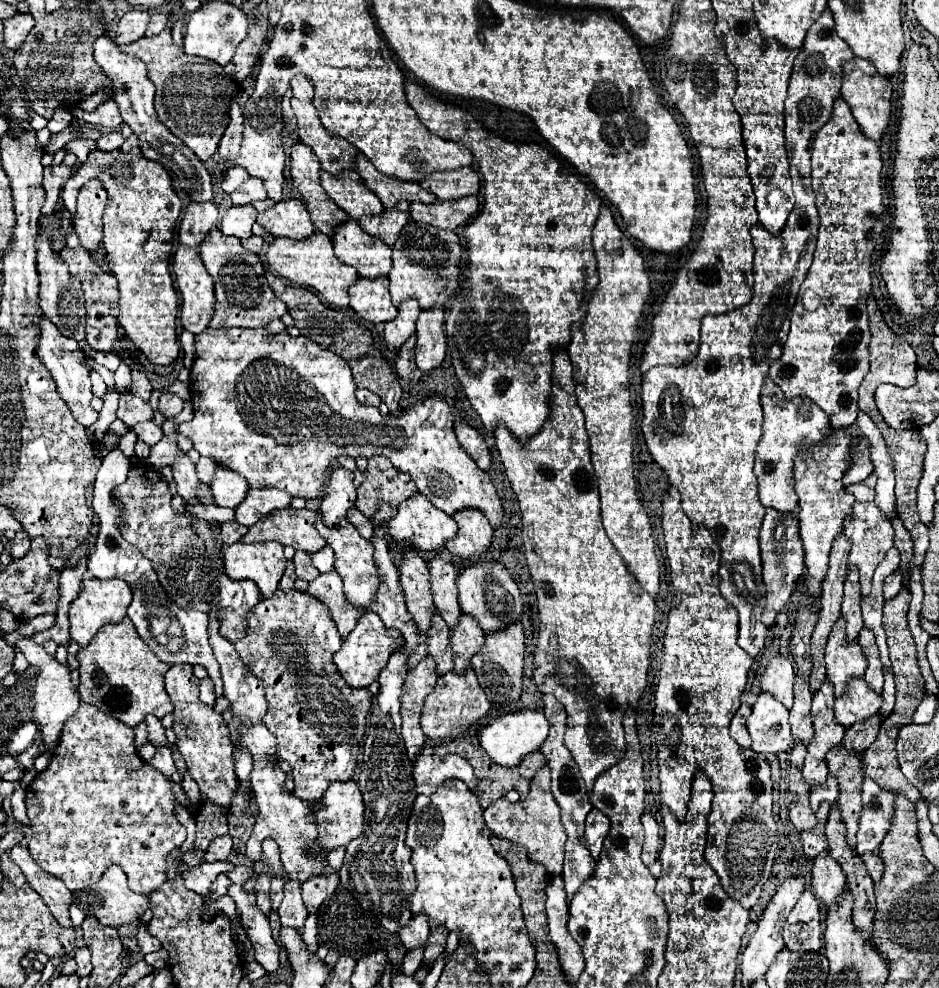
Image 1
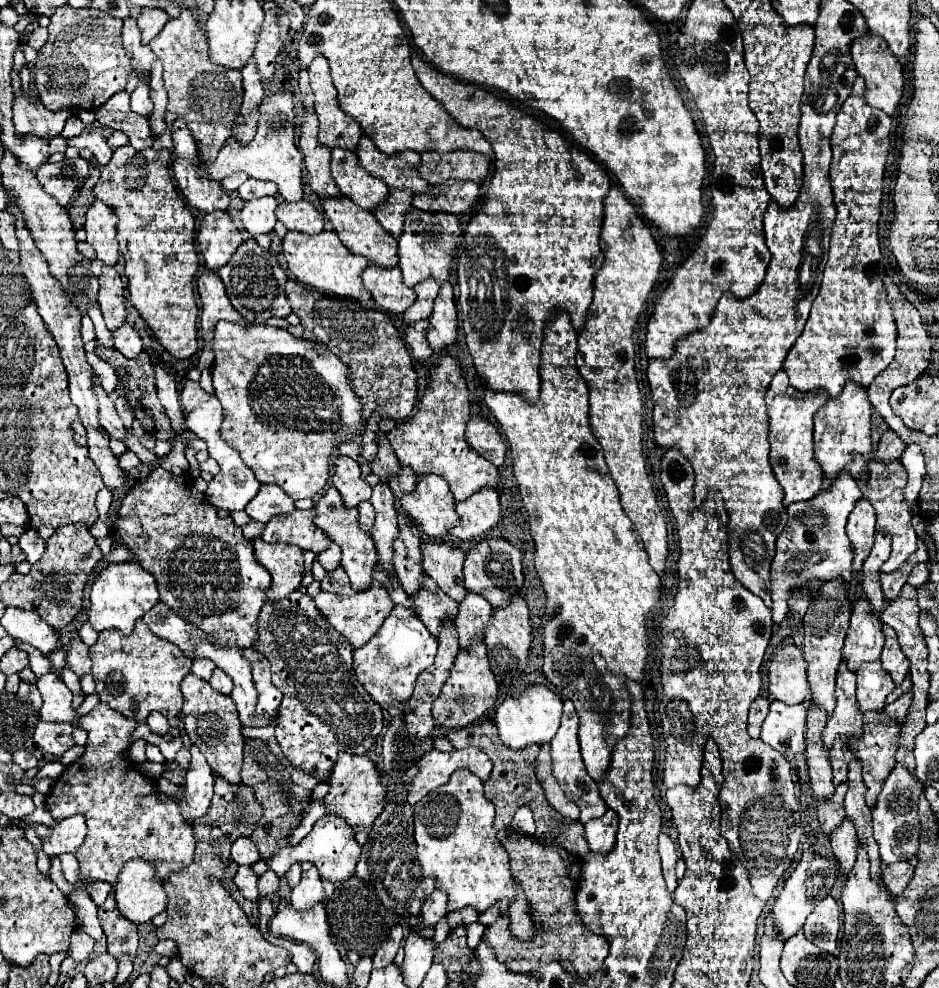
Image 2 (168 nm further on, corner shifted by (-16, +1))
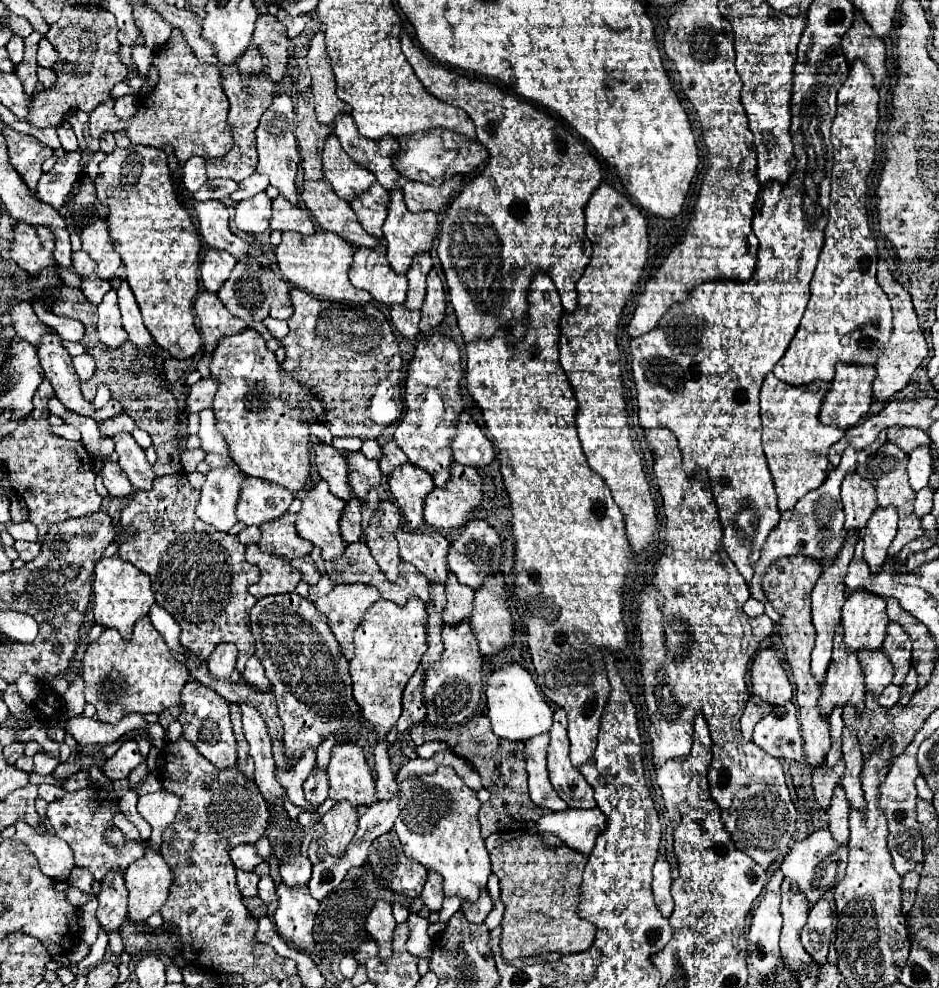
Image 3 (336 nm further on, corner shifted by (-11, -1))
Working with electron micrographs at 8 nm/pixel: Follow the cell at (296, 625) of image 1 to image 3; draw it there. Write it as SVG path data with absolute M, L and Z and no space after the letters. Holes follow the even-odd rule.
M297 593L263 597L249 615L257 641L255 655L273 685L283 721L283 747L289 765L295 767L307 749L317 749L329 735L335 735L341 743L355 743L365 719L353 701L349 663L327 625L327 615Z

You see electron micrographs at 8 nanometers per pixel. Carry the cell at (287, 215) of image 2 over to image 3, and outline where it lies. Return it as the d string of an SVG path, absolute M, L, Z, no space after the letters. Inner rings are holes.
M277 197L273 201L273 215L271 215L271 229L279 231L297 231L301 235L315 233L315 223L311 213L299 205L291 205L285 197Z

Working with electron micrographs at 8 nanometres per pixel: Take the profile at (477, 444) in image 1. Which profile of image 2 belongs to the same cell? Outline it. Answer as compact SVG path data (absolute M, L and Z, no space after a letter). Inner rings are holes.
M478 415L470 417L466 427L466 443L472 451L480 453L482 457L488 457L488 461L494 463L496 467L504 463L504 453L506 453L504 439L490 421Z

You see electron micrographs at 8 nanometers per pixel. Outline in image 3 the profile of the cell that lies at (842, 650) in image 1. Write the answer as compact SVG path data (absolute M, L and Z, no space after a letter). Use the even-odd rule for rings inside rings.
M853 591L843 605L841 625L847 651L879 651L889 625L885 599L869 591Z

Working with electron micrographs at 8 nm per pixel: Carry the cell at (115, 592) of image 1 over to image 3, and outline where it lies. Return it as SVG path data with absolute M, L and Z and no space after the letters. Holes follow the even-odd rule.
M103 557L95 565L93 577L93 615L95 623L101 627L111 627L121 633L121 637L129 639L133 633L135 621L145 617L155 603L155 593L151 591L151 581L147 573L135 569L135 565L123 561L121 557Z

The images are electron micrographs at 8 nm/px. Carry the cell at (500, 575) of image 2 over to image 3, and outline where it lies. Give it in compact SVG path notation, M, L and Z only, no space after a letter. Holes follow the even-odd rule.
M469 521L453 539L449 555L447 555L447 563L449 569L457 575L459 583L469 585L471 589L481 589L485 577L495 575L501 571L503 565L503 545L501 539L497 535L497 531L487 523L487 521Z

